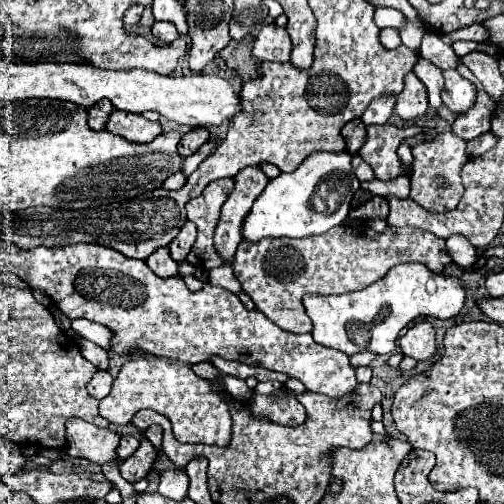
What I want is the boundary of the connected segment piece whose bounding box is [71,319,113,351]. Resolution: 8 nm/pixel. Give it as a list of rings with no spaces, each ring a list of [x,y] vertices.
[[[73,319],[71,321],[71,329],[77,331],[83,339],[89,339],[93,343],[97,343],[99,347],[111,351],[111,339],[113,339],[113,331],[101,323],[95,321],[87,321],[87,319]]]

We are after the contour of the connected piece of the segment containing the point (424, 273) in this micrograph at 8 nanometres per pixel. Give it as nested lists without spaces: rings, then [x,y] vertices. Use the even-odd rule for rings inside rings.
[[[423,263],[395,265],[387,275],[361,291],[351,291],[343,295],[305,295],[303,305],[313,321],[313,339],[319,345],[339,349],[347,355],[359,351],[391,353],[395,351],[395,339],[403,327],[407,327],[417,317],[451,319],[465,305],[469,287],[463,279],[433,273],[423,267]]]

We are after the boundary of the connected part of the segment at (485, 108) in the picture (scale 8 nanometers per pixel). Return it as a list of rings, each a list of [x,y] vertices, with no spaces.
[[[477,83],[475,87],[477,87],[477,103],[471,107],[471,111],[459,115],[457,121],[453,123],[453,133],[457,133],[465,141],[491,131],[491,117],[493,117],[495,101],[485,93],[481,83]]]

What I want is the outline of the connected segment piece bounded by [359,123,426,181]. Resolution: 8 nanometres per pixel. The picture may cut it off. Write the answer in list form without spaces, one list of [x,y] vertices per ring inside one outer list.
[[[389,123],[367,125],[367,139],[365,145],[359,149],[359,155],[373,167],[375,177],[381,181],[391,181],[401,175],[409,177],[413,175],[413,169],[405,167],[399,161],[397,147],[406,138],[424,134],[425,131],[425,128],[416,125],[406,128],[393,127]]]

